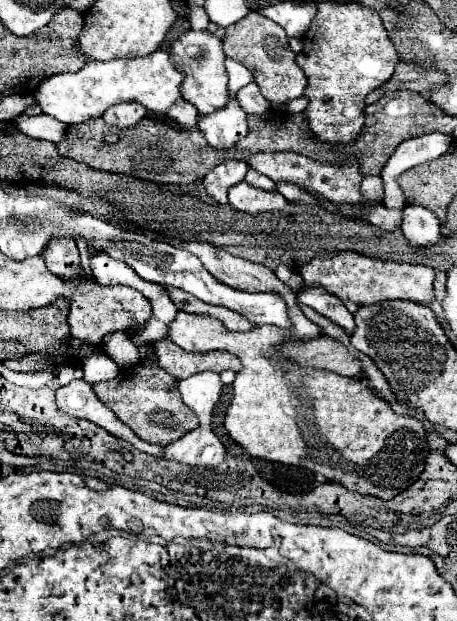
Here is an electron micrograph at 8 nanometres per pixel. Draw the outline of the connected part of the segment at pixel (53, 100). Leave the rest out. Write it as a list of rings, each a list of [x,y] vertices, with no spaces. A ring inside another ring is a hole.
[[[156,50],[150,56],[140,56],[124,62],[92,62],[74,74],[54,74],[36,88],[34,96],[44,114],[50,114],[64,124],[80,124],[90,118],[100,118],[106,108],[118,102],[134,101],[154,114],[166,114],[170,106],[182,98],[180,84],[182,72],[172,66],[168,52]]]

